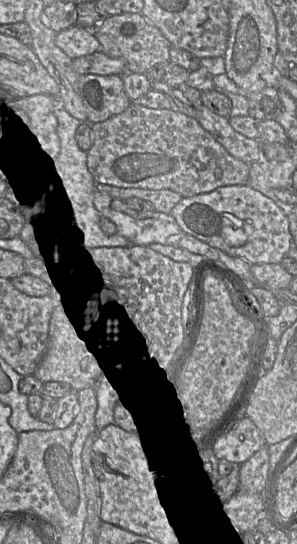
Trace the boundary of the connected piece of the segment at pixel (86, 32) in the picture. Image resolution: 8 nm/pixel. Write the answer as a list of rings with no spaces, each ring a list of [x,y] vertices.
[[[77,24],[57,33],[56,45],[73,60],[101,50],[93,30]]]

